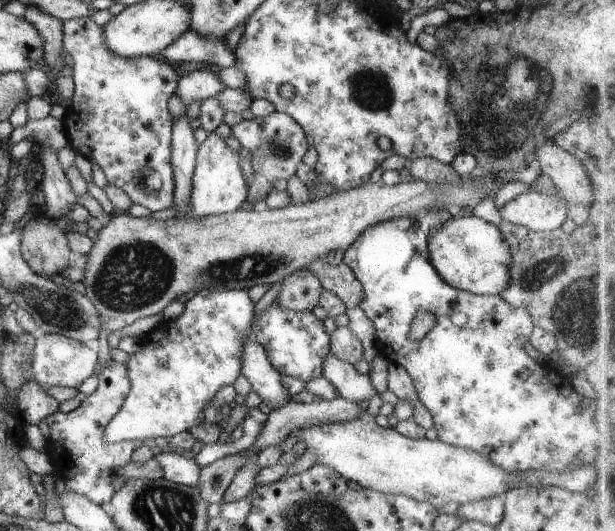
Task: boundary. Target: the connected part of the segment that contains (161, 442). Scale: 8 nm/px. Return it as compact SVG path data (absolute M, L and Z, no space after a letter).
M111 362L108 366L97 365L94 374L98 376L98 388L90 394L76 410L65 414L58 410L48 416L45 422L50 428L50 438L47 440L47 453L51 456L54 475L62 476L66 480L66 489L90 498L92 502L101 505L110 502L116 488L124 484L124 478L115 475L115 469L132 462L133 452L140 446L148 447L172 446L180 450L190 450L197 440L190 431L178 433L173 437L157 437L154 439L124 440L108 443L104 440L104 428L118 414L127 395L131 390L130 380L124 365Z

